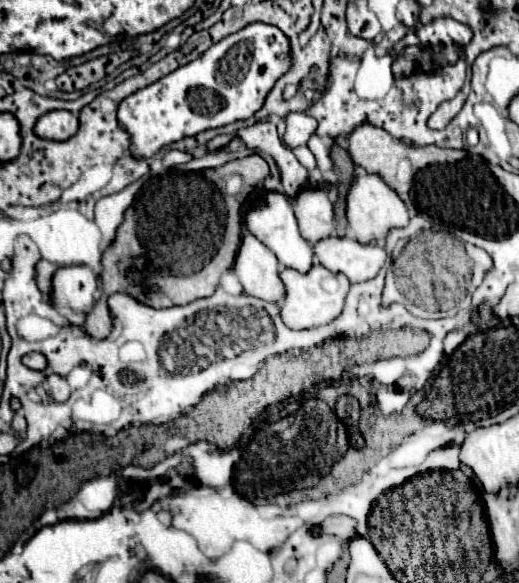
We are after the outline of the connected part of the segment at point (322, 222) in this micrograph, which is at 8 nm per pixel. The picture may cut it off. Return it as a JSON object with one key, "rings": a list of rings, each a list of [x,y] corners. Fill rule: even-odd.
{"rings":[[[304,189],[292,199],[302,237],[318,243],[334,235],[334,207],[324,189]]]}

